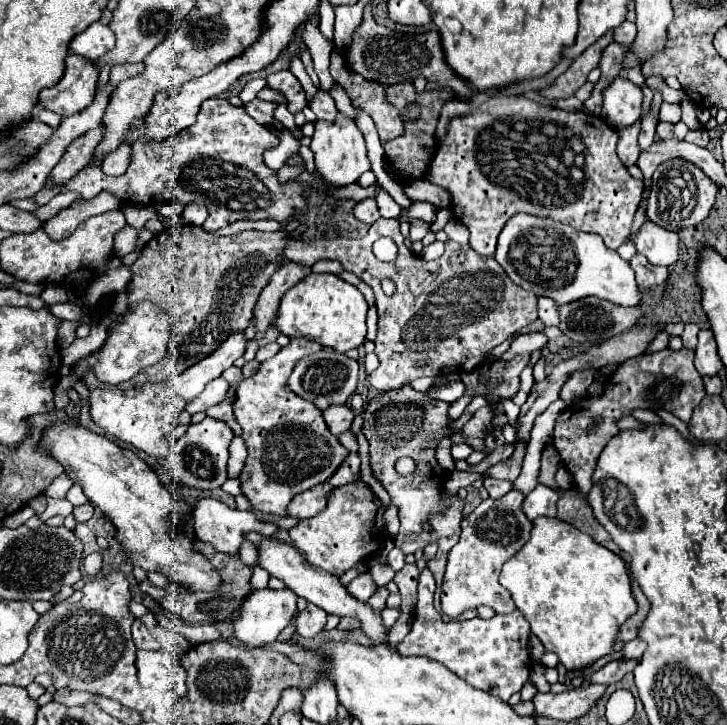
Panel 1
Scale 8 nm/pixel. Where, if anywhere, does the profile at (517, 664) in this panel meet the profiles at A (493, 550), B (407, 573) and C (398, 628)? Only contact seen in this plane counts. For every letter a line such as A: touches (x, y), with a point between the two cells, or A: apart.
A: touches (506, 612)
B: touches (414, 606)
C: touches (407, 633)

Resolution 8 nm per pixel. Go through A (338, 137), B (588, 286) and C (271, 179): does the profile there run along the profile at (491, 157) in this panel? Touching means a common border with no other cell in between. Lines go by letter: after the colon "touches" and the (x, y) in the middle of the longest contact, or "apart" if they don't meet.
A: apart
B: touches (555, 220)
C: apart

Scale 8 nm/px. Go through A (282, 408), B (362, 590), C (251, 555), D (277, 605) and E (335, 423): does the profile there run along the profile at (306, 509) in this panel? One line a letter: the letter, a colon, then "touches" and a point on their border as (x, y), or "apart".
A: touches (302, 492)
B: apart
C: apart
D: apart
E: apart

